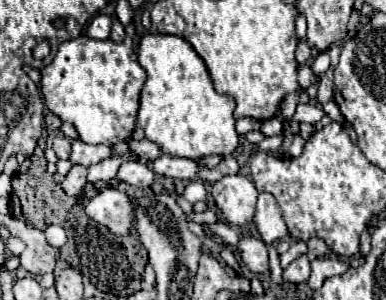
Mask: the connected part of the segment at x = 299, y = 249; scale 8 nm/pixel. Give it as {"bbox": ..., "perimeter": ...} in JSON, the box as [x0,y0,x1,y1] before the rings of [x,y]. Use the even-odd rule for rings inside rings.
{"bbox":[281,241,307,269],"perimeter":[[[303,241],[293,243],[291,249],[289,249],[285,255],[281,255],[281,267],[285,269],[291,261],[295,261],[297,257],[301,257],[301,255],[305,255],[305,253],[307,253],[307,243],[303,243]]]}

